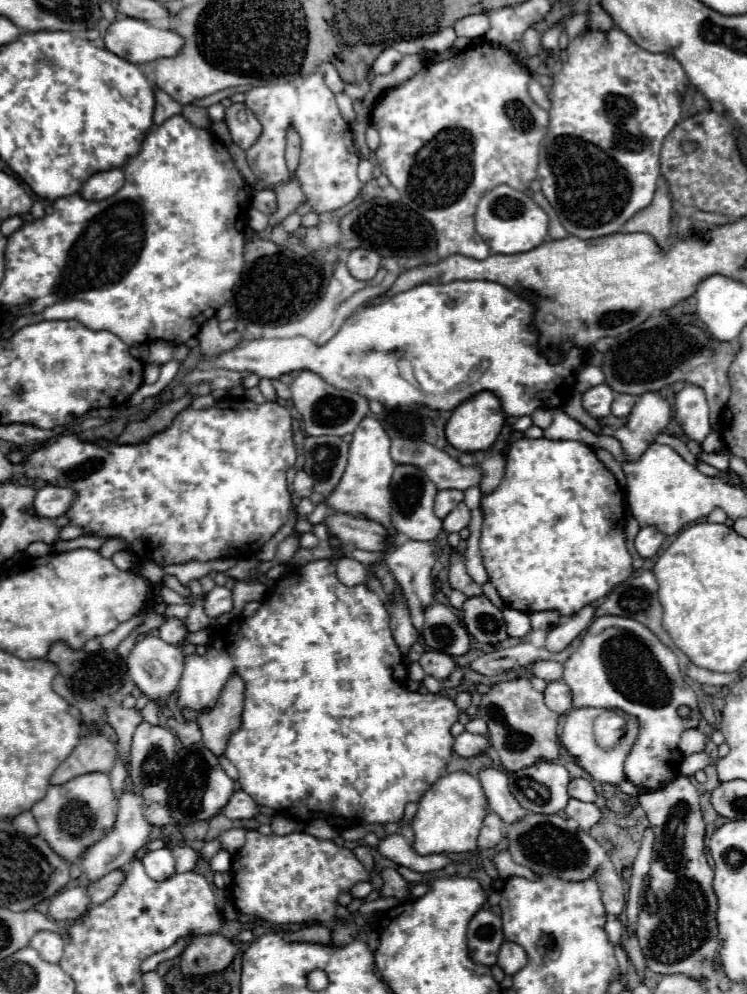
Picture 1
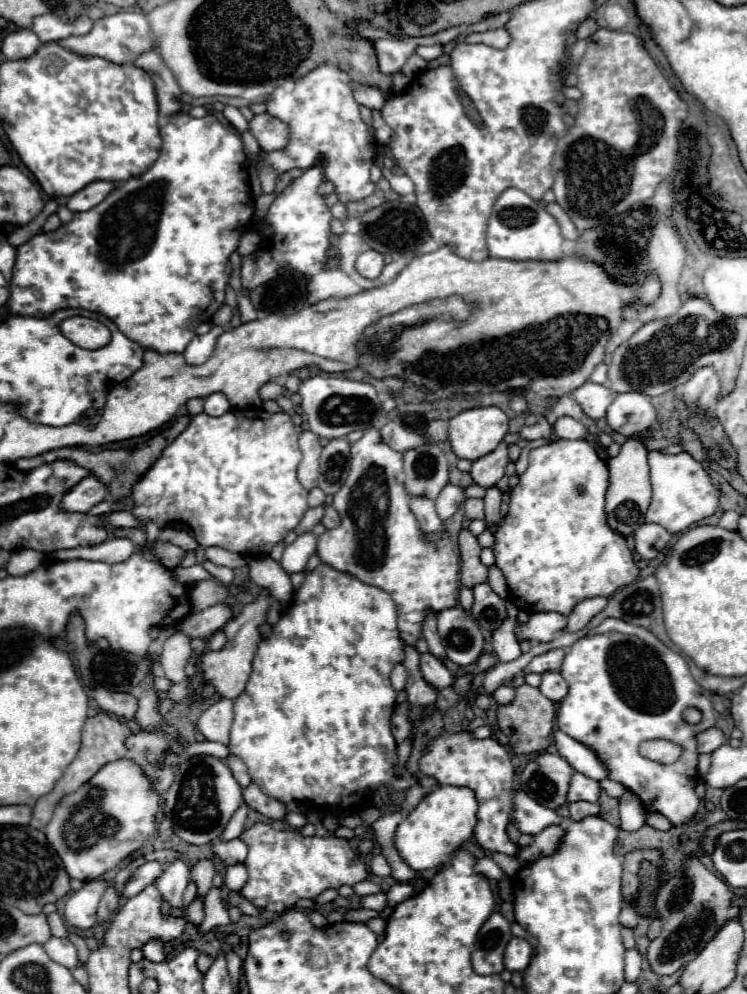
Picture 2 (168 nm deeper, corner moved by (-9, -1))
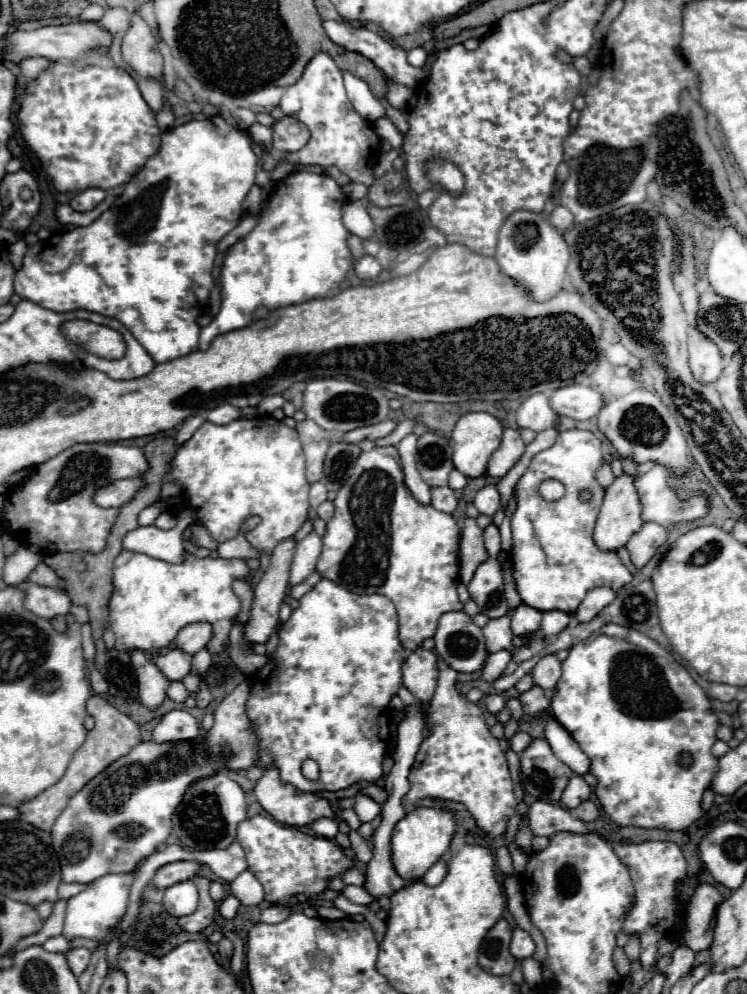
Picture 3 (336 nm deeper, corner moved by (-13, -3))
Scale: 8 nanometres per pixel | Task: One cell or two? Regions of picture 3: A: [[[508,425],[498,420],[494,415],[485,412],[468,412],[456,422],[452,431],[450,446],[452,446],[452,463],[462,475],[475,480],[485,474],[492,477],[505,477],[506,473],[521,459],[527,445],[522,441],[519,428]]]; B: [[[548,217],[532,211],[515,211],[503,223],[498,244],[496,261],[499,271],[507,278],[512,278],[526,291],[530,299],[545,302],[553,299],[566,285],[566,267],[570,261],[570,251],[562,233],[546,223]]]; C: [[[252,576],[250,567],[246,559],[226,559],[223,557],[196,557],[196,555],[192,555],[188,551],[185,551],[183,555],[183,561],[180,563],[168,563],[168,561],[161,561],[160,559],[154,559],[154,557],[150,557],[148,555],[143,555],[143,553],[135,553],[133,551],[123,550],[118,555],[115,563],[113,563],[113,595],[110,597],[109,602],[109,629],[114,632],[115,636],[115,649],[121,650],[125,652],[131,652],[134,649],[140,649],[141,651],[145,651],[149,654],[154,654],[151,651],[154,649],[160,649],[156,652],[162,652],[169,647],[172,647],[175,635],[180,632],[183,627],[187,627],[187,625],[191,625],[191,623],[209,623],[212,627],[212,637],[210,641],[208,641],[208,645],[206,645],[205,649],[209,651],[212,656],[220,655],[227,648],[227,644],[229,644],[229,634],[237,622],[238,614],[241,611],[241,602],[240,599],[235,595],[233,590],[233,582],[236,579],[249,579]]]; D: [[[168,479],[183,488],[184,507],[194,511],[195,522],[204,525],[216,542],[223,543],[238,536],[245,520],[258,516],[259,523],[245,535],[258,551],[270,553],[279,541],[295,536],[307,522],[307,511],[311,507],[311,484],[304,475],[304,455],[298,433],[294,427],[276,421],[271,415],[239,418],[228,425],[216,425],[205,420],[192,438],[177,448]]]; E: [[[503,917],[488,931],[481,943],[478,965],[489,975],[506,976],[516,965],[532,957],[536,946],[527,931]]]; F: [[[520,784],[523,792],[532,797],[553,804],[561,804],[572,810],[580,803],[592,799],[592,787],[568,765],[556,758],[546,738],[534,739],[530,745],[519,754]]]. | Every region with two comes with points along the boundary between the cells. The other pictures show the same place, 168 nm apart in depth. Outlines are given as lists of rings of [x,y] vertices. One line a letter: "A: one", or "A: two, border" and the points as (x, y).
A: two, border (505, 426), (502, 429), (500, 442), (486, 465), (487, 473)
B: one
C: one
D: one
E: two, border (513, 925), (508, 950), (518, 962)
F: two, border (575, 774), (567, 782), (559, 798), (559, 803)

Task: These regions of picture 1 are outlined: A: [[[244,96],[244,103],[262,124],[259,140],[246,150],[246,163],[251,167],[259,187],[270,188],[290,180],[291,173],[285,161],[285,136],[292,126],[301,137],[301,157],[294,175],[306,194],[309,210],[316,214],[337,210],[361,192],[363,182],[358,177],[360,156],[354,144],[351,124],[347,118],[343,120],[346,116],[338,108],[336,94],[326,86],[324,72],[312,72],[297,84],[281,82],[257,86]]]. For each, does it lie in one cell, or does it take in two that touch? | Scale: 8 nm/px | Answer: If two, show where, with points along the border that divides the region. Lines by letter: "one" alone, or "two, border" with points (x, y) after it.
A: one

